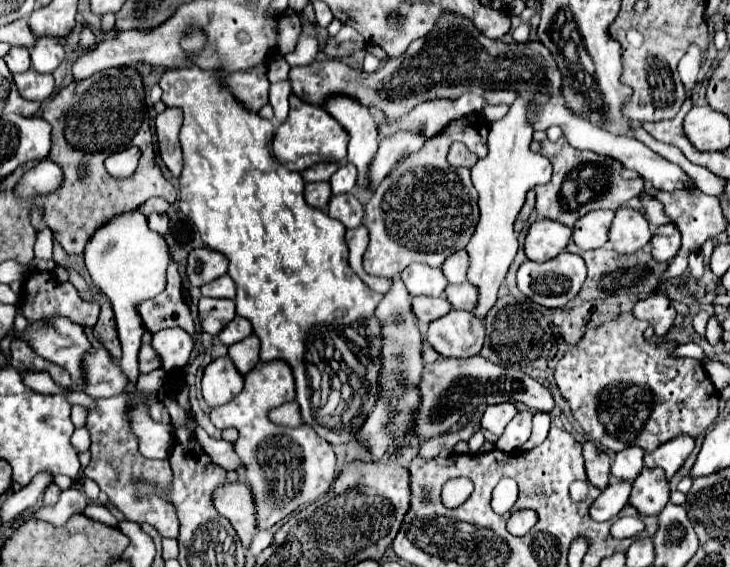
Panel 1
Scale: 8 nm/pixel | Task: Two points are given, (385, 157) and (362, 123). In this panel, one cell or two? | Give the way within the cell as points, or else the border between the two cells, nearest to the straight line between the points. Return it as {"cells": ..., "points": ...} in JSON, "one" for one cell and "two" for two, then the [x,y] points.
{"cells":"two","points":[[365,190],[367,185],[368,168],[370,167],[372,160],[376,157],[376,152],[379,148],[380,137]]}

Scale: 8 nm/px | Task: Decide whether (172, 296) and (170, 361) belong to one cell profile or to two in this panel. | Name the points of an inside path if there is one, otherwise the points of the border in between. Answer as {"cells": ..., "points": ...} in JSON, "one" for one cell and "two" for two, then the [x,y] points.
{"cells":"two","points":[[154,333],[175,327],[188,331],[188,334],[193,338],[193,350],[187,365]]}

